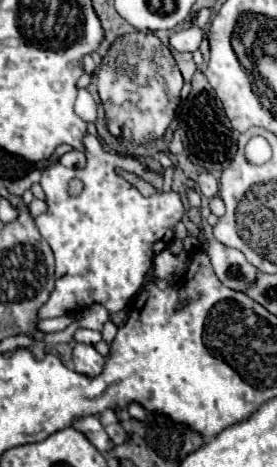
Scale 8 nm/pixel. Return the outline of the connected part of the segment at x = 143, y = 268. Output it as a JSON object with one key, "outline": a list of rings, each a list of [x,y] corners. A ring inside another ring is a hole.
{"outline":[[[87,134],[83,142],[87,148],[87,166],[83,170],[55,164],[41,172],[41,186],[47,194],[49,212],[37,216],[37,228],[55,254],[57,282],[47,304],[39,310],[39,318],[63,316],[73,310],[83,310],[83,306],[93,302],[103,304],[111,314],[123,310],[143,288],[153,256],[171,244],[175,224],[183,216],[179,194],[161,190],[161,174],[149,170],[131,156],[105,152],[97,136]],[[115,168],[137,174],[153,184],[157,192],[153,196],[143,196],[123,176],[115,174]],[[71,178],[81,178],[85,184],[77,198],[67,194]]]}

